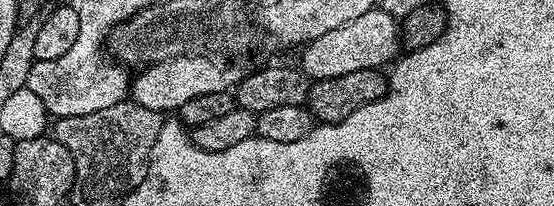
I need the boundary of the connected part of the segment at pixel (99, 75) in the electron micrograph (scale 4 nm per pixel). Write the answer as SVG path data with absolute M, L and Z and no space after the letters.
M79 23L79 36L75 44L59 59L35 61L31 67L25 88L30 89L43 101L50 118L91 115L91 111L103 111L103 107L115 107L131 93L131 73L121 65L105 61L101 48L109 40L113 28L93 29L93 23Z

